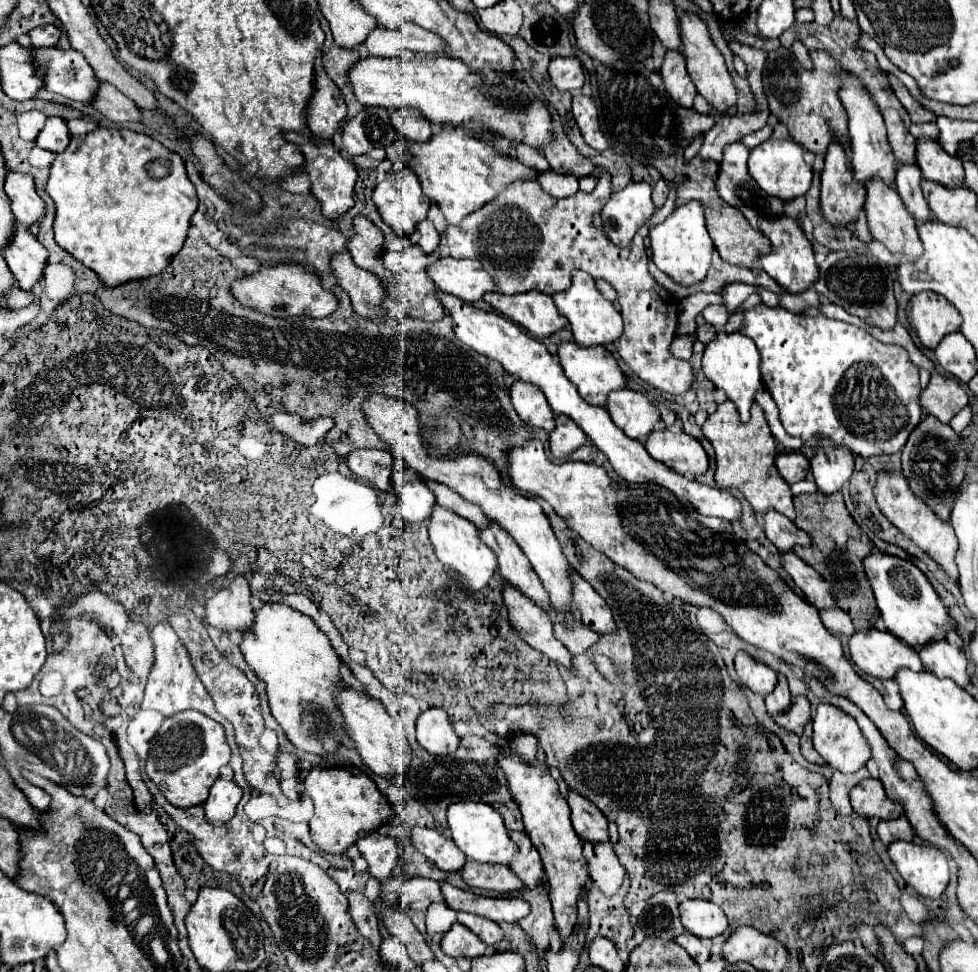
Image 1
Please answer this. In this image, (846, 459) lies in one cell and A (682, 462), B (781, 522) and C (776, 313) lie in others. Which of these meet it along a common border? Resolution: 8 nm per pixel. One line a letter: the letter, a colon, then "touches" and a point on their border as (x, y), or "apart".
A: apart
B: apart
C: touches (843, 447)

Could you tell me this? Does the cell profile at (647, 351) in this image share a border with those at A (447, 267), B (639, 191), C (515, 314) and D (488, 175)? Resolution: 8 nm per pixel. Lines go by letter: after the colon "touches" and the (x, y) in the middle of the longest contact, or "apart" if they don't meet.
A: touches (480, 264)
B: touches (628, 243)
C: touches (523, 292)
D: touches (491, 199)

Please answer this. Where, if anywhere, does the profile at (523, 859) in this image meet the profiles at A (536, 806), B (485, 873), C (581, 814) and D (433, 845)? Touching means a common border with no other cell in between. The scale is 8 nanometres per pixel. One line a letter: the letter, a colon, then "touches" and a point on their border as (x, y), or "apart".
A: touches (538, 852)
B: touches (517, 875)
C: apart
D: apart

